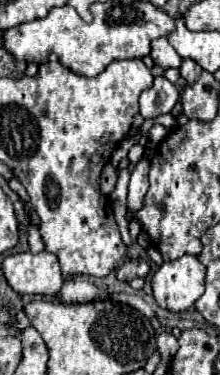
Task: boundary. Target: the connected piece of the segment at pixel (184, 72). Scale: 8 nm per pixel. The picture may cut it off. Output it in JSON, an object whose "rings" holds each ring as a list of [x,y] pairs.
{"rings":[[[182,60],[182,66],[180,66],[180,76],[186,80],[188,86],[192,86],[198,76],[202,74],[202,68],[194,62],[194,60]]]}

